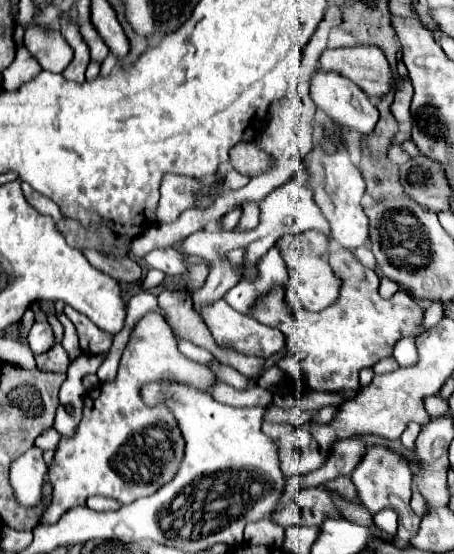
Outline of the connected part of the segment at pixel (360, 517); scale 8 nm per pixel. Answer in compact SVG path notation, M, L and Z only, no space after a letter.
M333 498L333 502L337 504L337 508L341 510L341 514L355 522L355 524L363 524L363 526L371 526L371 514L363 508L363 506L357 506L357 504L351 504L351 502L345 502L341 498Z

